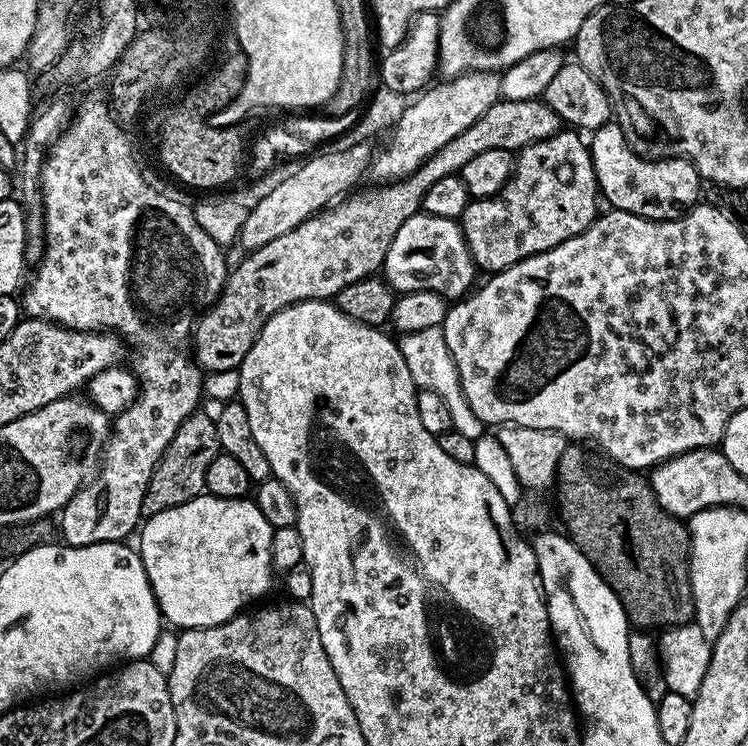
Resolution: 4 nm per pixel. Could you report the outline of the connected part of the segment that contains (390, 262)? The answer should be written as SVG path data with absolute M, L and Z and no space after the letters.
M423 210L415 212L410 218L406 218L406 222L402 222L398 234L394 234L394 242L390 242L390 250L386 250L386 258L382 265L383 279L392 287L393 292L437 292L449 302L469 295L470 289L477 283L476 275L478 269L472 261L468 243L464 240L464 229L456 220L438 218Z

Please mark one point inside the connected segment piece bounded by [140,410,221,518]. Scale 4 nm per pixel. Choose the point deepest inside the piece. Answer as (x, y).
(180, 475)

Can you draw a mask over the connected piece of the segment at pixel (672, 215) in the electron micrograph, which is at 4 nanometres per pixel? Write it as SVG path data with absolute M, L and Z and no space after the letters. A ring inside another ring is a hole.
M616 122L603 124L595 129L590 136L590 151L592 154L592 165L599 191L609 200L613 209L630 214L644 216L647 220L677 220L684 215L689 208L697 203L696 195L700 192L702 181L696 172L692 161L683 158L642 158L641 153L624 137L622 129Z

